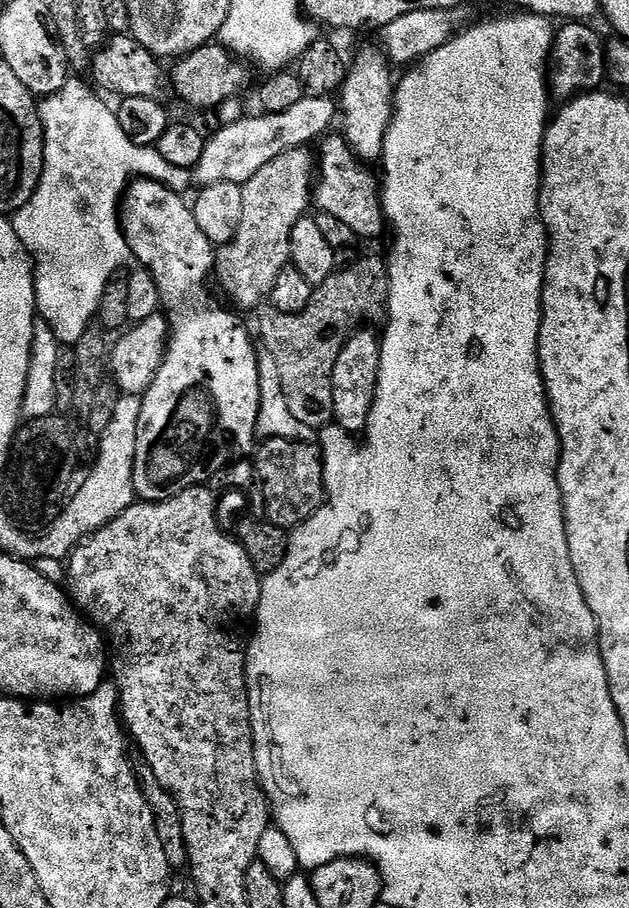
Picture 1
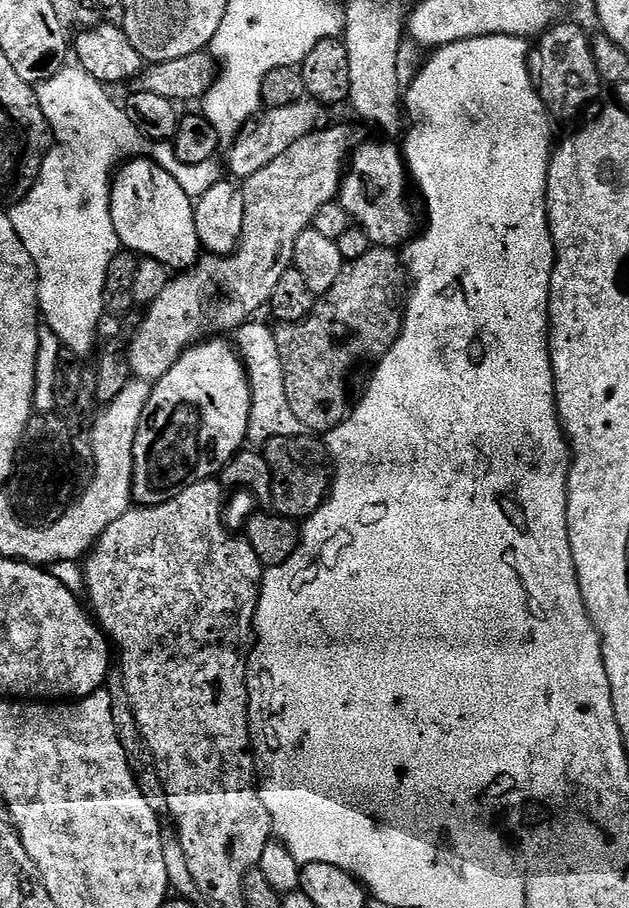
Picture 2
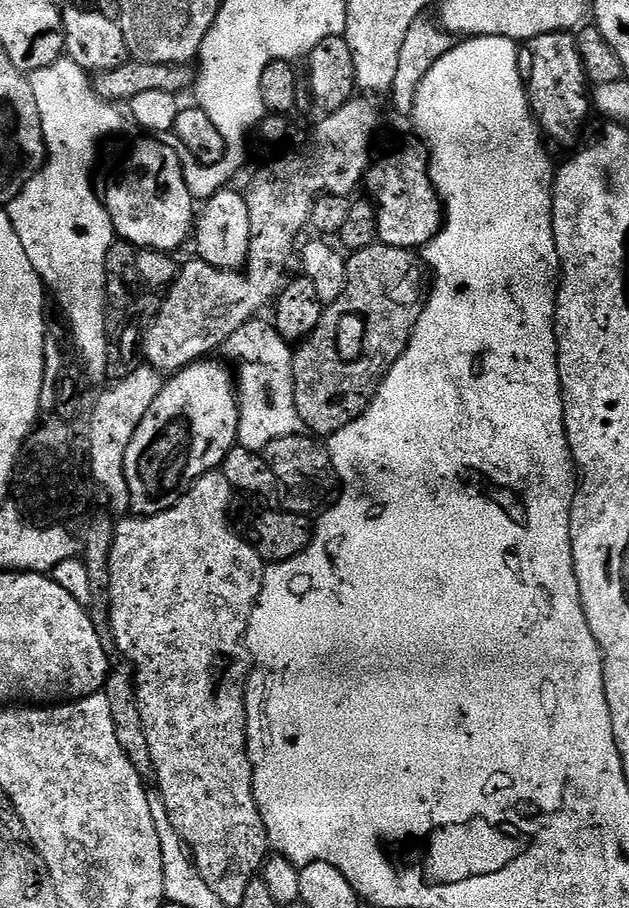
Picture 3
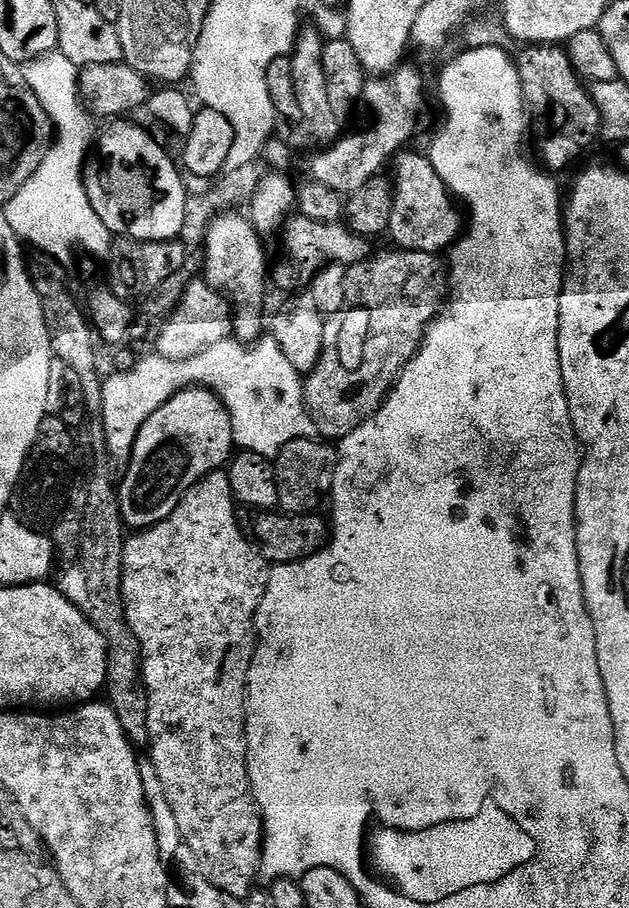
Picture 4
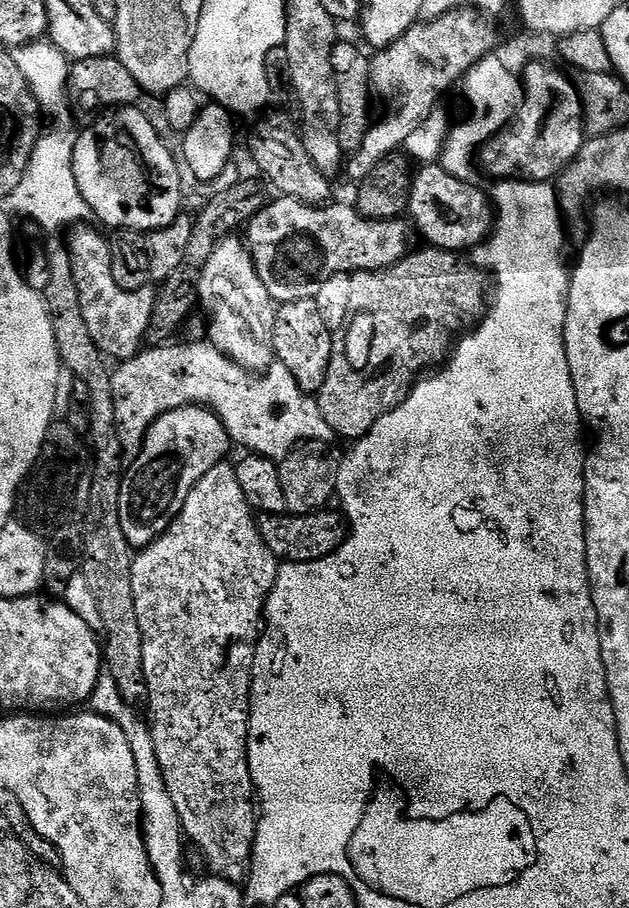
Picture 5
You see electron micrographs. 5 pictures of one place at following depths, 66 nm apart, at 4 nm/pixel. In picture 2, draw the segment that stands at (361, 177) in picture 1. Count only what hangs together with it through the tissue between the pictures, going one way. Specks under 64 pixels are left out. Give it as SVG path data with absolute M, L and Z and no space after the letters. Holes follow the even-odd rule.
M364 144L351 153L350 167L340 182L338 203L372 246L396 250L407 245L418 232L416 216L408 205L408 188L410 192L408 166L404 163L401 145Z

